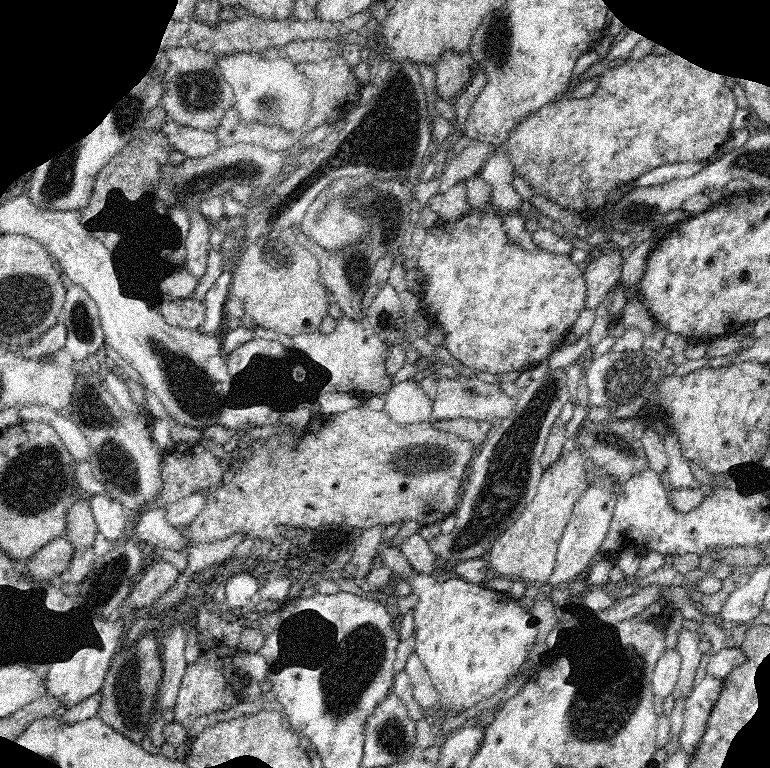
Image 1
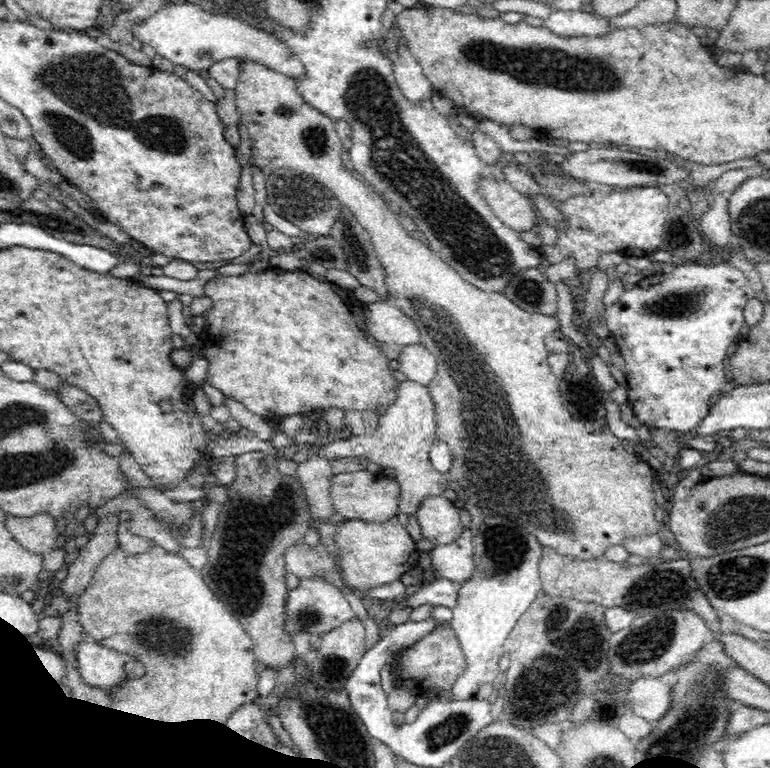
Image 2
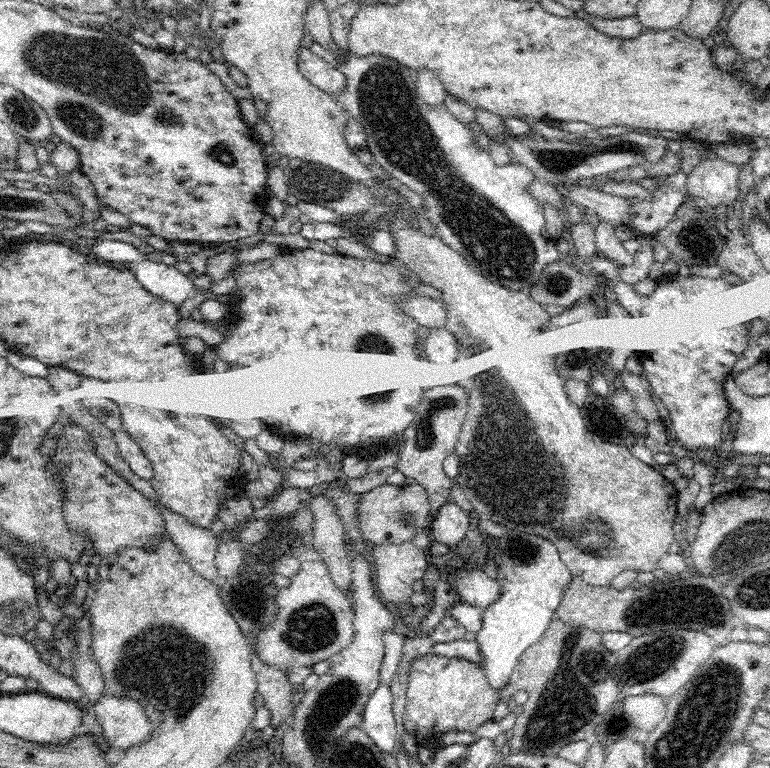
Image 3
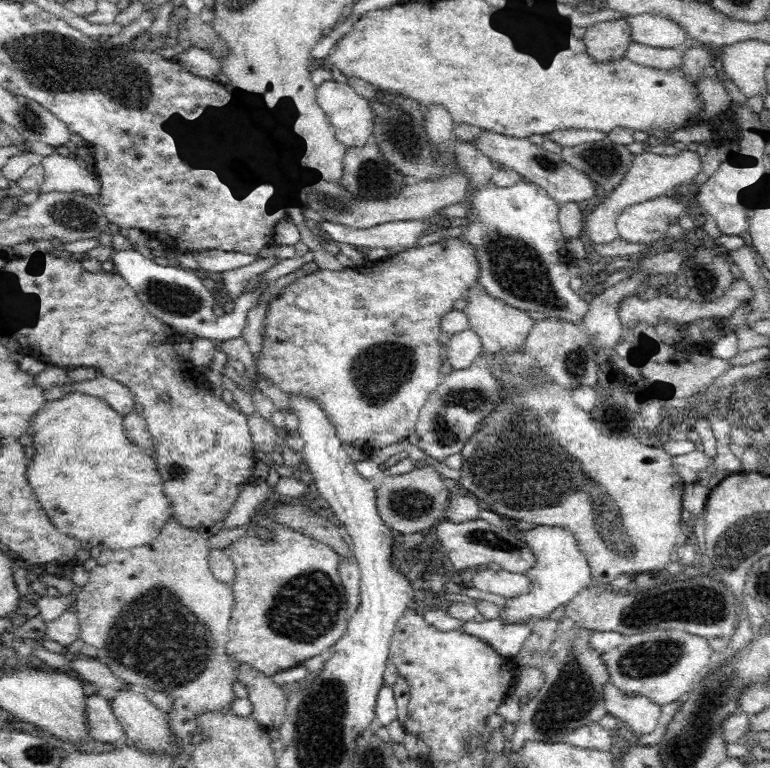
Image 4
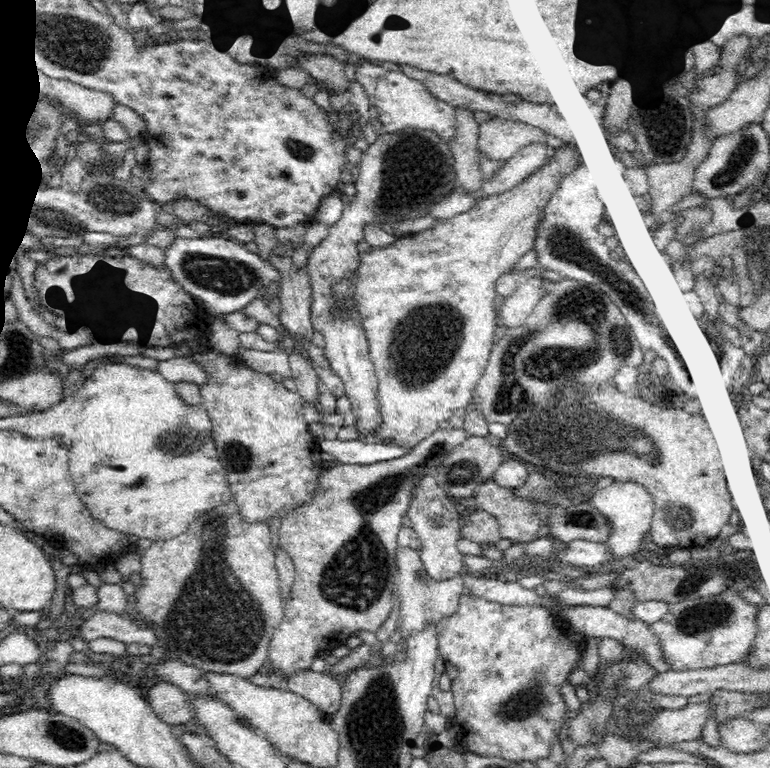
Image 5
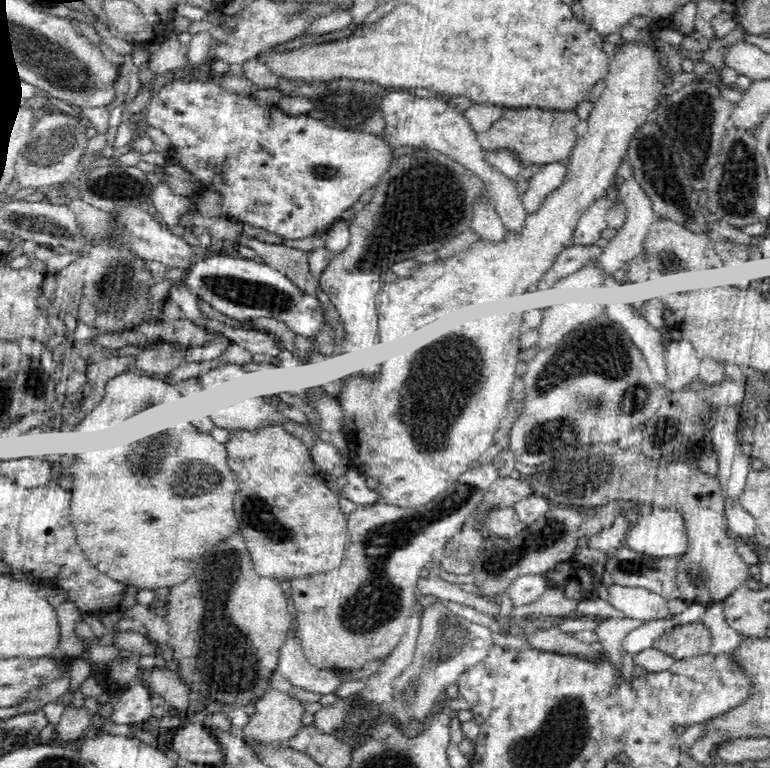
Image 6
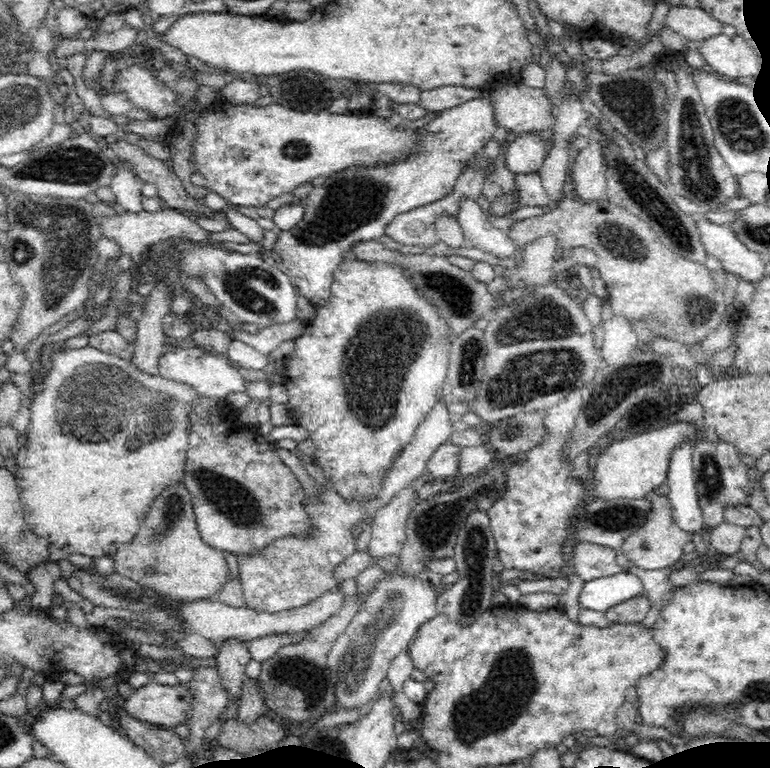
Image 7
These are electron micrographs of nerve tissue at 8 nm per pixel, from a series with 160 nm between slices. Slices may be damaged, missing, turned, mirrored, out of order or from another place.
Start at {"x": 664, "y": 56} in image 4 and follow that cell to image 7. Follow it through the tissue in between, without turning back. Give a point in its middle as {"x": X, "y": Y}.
{"x": 732, "y": 57}

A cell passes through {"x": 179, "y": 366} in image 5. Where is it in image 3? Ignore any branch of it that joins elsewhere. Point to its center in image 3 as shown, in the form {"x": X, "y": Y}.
{"x": 100, "y": 406}

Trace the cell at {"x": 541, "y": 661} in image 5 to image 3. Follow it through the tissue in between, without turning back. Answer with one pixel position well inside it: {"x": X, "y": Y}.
{"x": 444, "y": 696}

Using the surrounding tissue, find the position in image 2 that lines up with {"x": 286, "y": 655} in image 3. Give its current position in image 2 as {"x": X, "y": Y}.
{"x": 280, "y": 638}

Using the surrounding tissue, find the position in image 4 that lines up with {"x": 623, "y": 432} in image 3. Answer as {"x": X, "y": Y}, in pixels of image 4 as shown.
{"x": 621, "y": 418}

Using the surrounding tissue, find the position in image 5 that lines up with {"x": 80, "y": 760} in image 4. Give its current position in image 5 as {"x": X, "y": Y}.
{"x": 132, "y": 746}

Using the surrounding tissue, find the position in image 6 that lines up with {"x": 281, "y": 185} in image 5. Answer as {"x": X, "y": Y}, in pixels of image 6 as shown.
{"x": 283, "y": 208}

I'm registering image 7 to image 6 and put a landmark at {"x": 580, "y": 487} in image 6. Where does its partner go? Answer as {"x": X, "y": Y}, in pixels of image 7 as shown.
{"x": 517, "y": 444}

